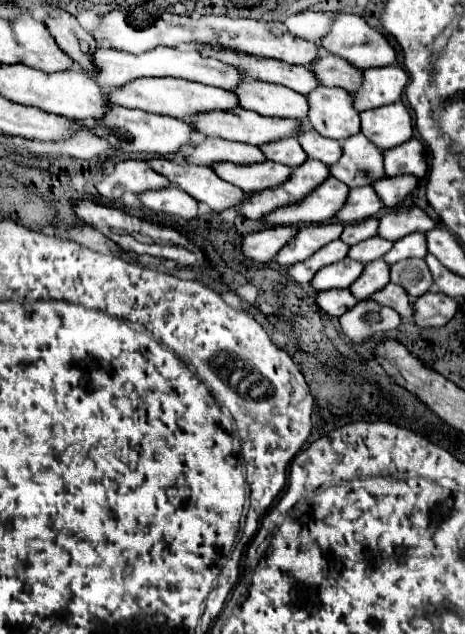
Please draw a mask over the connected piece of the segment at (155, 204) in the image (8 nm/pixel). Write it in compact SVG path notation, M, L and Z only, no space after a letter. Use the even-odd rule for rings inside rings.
M171 185L165 189L153 189L139 195L139 203L145 209L151 211L163 211L167 215L177 215L183 219L195 219L197 217L197 203L187 195L185 191L179 191L179 187Z

